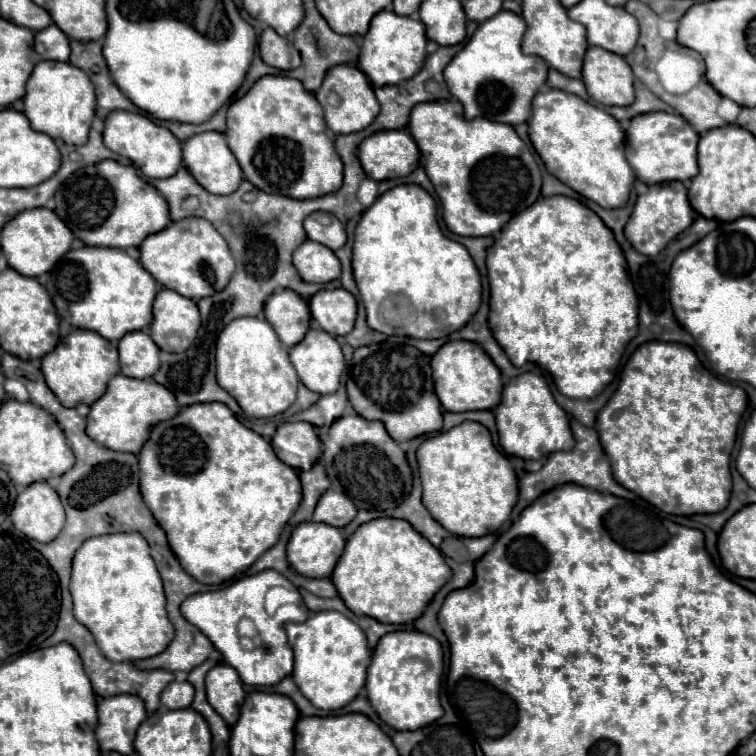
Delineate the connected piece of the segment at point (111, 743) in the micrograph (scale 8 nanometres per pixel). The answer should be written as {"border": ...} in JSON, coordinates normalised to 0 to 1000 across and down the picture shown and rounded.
{"border":[[[175,918],[135,923],[130,929],[130,960],[127,960],[127,979],[132,984],[132,992],[175,997],[177,974],[190,950],[193,950],[190,929],[185,929],[185,923]]]}

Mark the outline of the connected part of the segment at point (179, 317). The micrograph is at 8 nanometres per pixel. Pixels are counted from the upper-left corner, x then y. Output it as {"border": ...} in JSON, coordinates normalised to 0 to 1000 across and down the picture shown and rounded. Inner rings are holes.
{"border":[[[214,381],[206,392],[206,410],[201,407],[201,413],[206,415],[206,426],[201,421],[196,439],[198,439],[201,450],[206,452],[206,458],[212,458],[212,463],[217,463],[217,466],[243,466],[254,455],[254,450],[259,447],[259,439],[265,434],[265,415],[262,415],[259,399],[238,392],[230,384]]]}

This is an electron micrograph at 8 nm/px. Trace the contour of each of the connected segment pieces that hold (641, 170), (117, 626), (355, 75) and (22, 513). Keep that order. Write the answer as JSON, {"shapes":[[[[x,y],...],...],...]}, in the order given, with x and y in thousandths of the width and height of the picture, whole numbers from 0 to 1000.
{"shapes":[[[[884,148],[847,151],[833,159],[833,167],[828,172],[828,209],[841,235],[852,243],[886,241],[886,238],[905,241],[918,235],[923,230],[921,190],[923,190],[923,177],[897,151],[884,151]]],[[[159,704],[159,706],[140,706],[140,709],[122,709],[116,712],[98,733],[98,741],[95,741],[95,767],[93,767],[93,786],[95,786],[95,794],[98,794],[98,815],[124,839],[124,847],[130,852],[130,857],[135,857],[135,865],[148,873],[148,876],[172,876],[172,873],[190,873],[190,870],[198,870],[198,868],[206,868],[212,862],[220,860],[220,854],[228,849],[230,844],[230,828],[225,825],[222,815],[220,815],[220,788],[217,788],[217,780],[214,780],[214,767],[212,767],[212,759],[206,754],[206,746],[198,735],[198,722],[196,717],[190,714],[188,706],[183,704]]],[[[455,85],[455,87],[437,90],[431,103],[429,103],[429,108],[426,108],[426,116],[418,122],[418,132],[423,135],[423,140],[429,146],[429,159],[431,159],[434,169],[442,177],[476,175],[484,167],[489,167],[489,161],[503,148],[503,138],[497,135],[497,127],[495,127],[489,106],[468,85]]],[[[45,638],[21,656],[13,688],[36,712],[66,717],[85,696],[85,672],[77,653],[61,638]]]]}

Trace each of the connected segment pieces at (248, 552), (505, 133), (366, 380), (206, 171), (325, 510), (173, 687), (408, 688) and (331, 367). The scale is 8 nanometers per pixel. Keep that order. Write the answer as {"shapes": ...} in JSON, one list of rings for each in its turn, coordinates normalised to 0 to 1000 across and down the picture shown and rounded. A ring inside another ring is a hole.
{"shapes":[[[[278,532],[278,534],[259,534],[259,537],[246,537],[241,540],[228,556],[212,558],[201,566],[201,574],[196,579],[196,585],[190,587],[188,598],[185,598],[185,651],[188,659],[196,669],[196,675],[204,680],[206,690],[212,693],[212,698],[220,704],[222,720],[228,725],[228,730],[233,733],[233,738],[238,741],[238,746],[243,749],[243,754],[259,765],[267,772],[294,772],[299,767],[307,767],[310,762],[320,759],[325,751],[331,751],[341,735],[347,730],[352,730],[354,725],[360,725],[368,717],[368,709],[373,704],[373,698],[378,696],[381,685],[389,680],[389,675],[397,667],[399,659],[399,648],[397,648],[397,635],[392,622],[386,622],[381,614],[370,611],[357,590],[354,582],[349,582],[344,574],[328,569],[325,563],[320,563],[312,550],[307,548],[307,542],[302,542],[302,537],[296,537],[294,532]]],[[[582,132],[553,138],[542,151],[540,175],[556,196],[561,212],[558,220],[585,267],[585,288],[595,307],[606,312],[648,312],[659,307],[677,286],[712,265],[714,225],[677,167],[664,161],[646,161],[643,156],[616,159],[606,132]]],[[[534,444],[474,460],[468,466],[458,503],[466,540],[484,556],[508,558],[513,574],[524,585],[534,585],[566,571],[579,571],[585,566],[585,537],[574,519],[569,474],[579,455],[587,455],[590,450],[593,447],[548,450]]],[[[265,175],[265,177],[257,177],[254,183],[243,185],[241,206],[243,206],[243,217],[246,217],[249,228],[278,257],[307,257],[320,241],[317,217],[312,214],[310,204],[304,201],[294,175]]],[[[431,648],[415,675],[415,690],[429,690],[444,698],[458,696],[468,683],[471,683],[468,664],[460,656],[442,648]]],[[[225,902],[217,910],[212,929],[220,939],[241,939],[254,931],[254,923],[257,923],[257,910],[251,902]]],[[[524,833],[508,839],[495,857],[487,881],[484,915],[500,947],[524,966],[553,966],[577,955],[587,939],[579,926],[585,892],[582,849],[553,833]]],[[[410,434],[399,452],[381,460],[381,468],[397,505],[407,511],[407,516],[421,521],[439,521],[447,516],[458,481],[450,455],[434,439]]]]}

